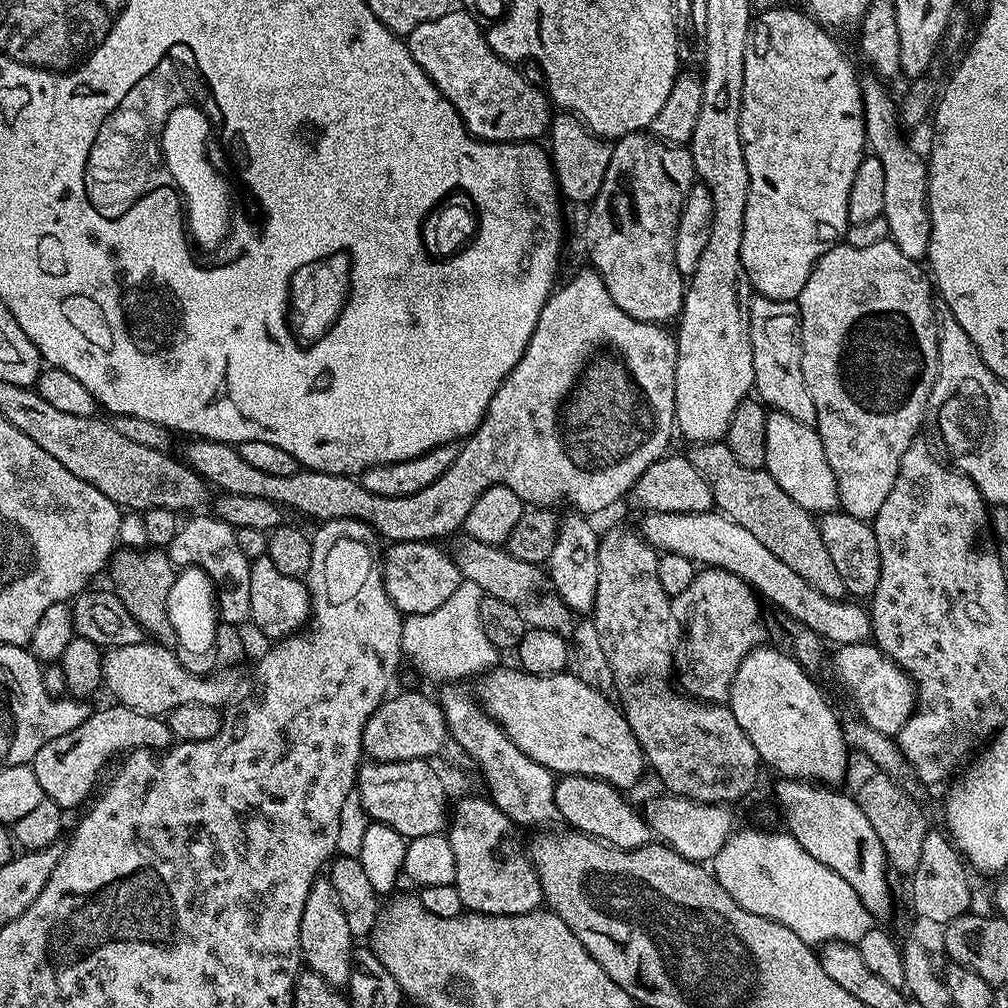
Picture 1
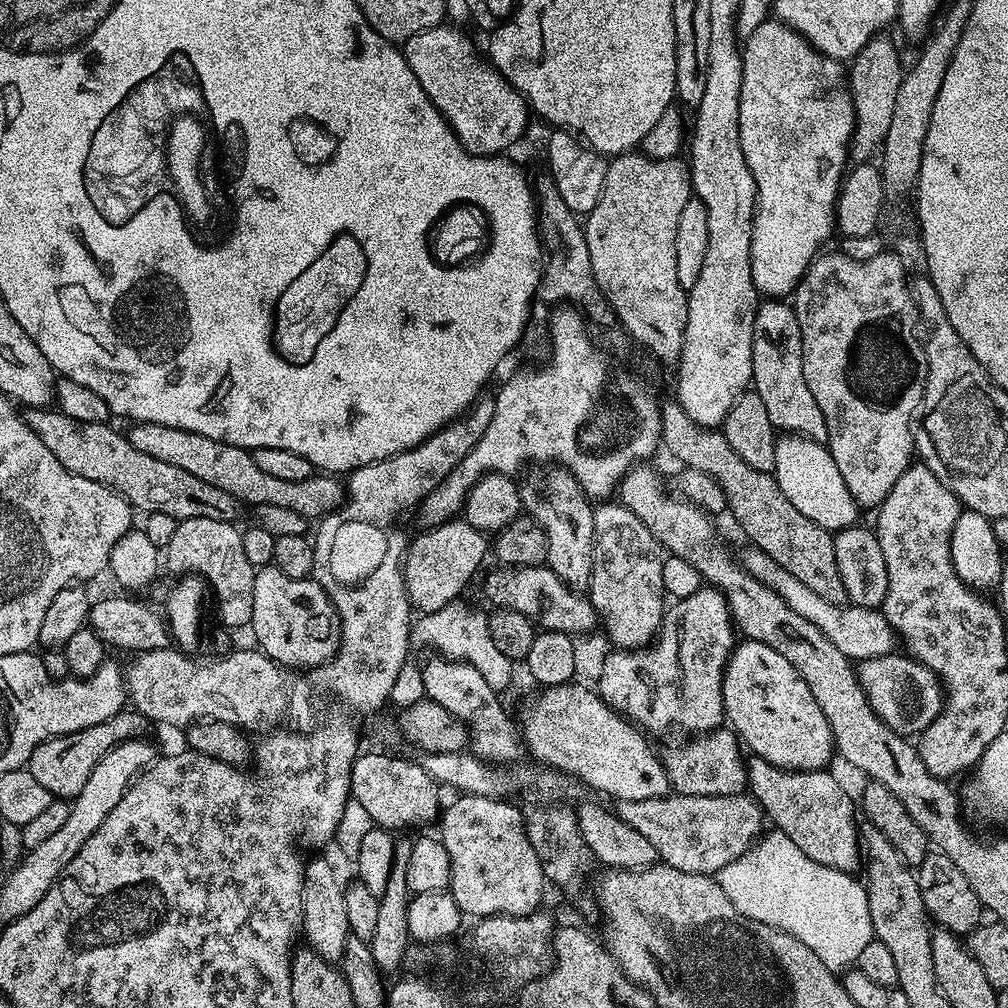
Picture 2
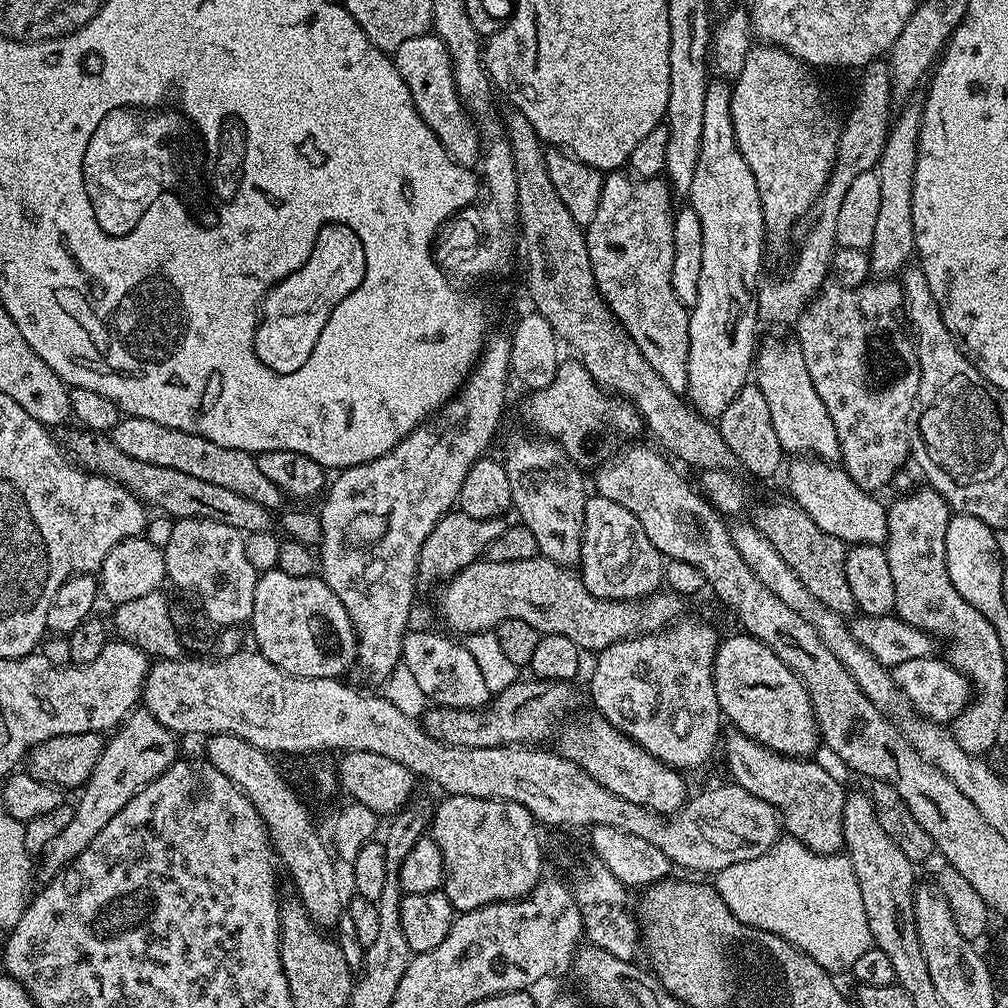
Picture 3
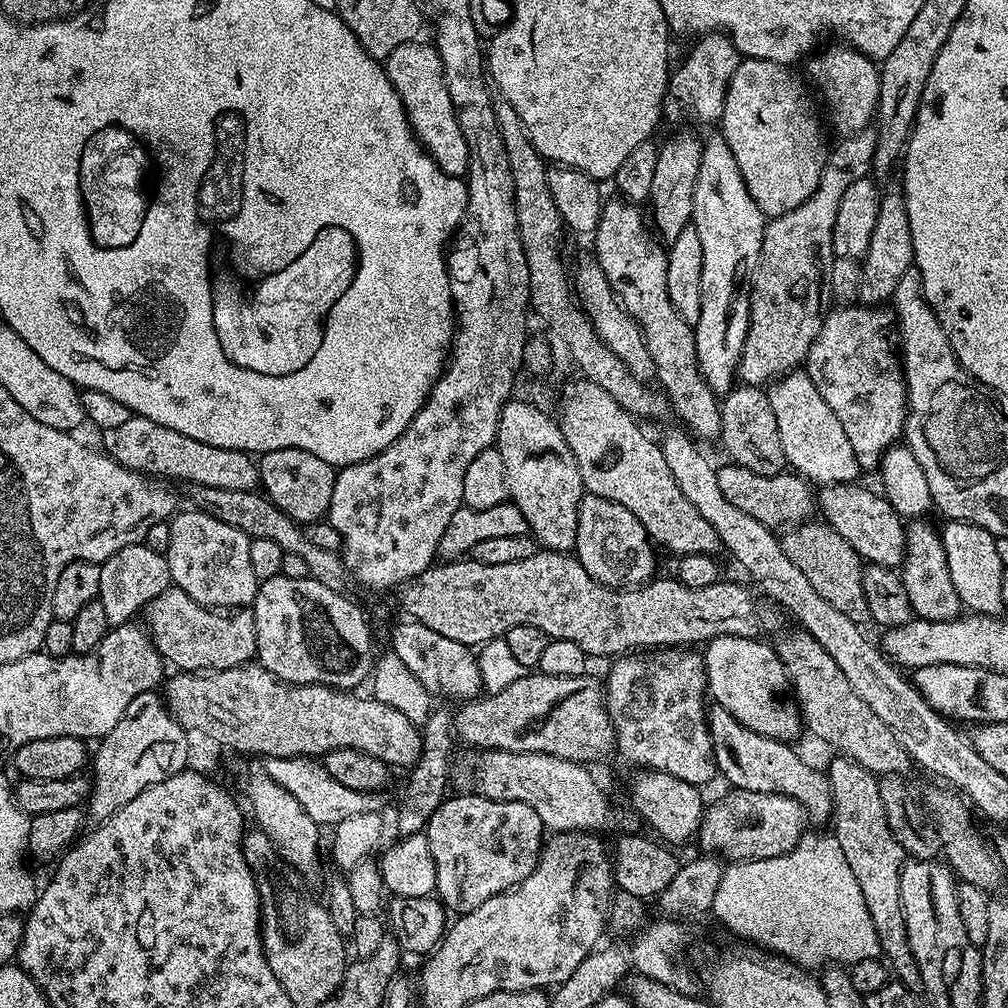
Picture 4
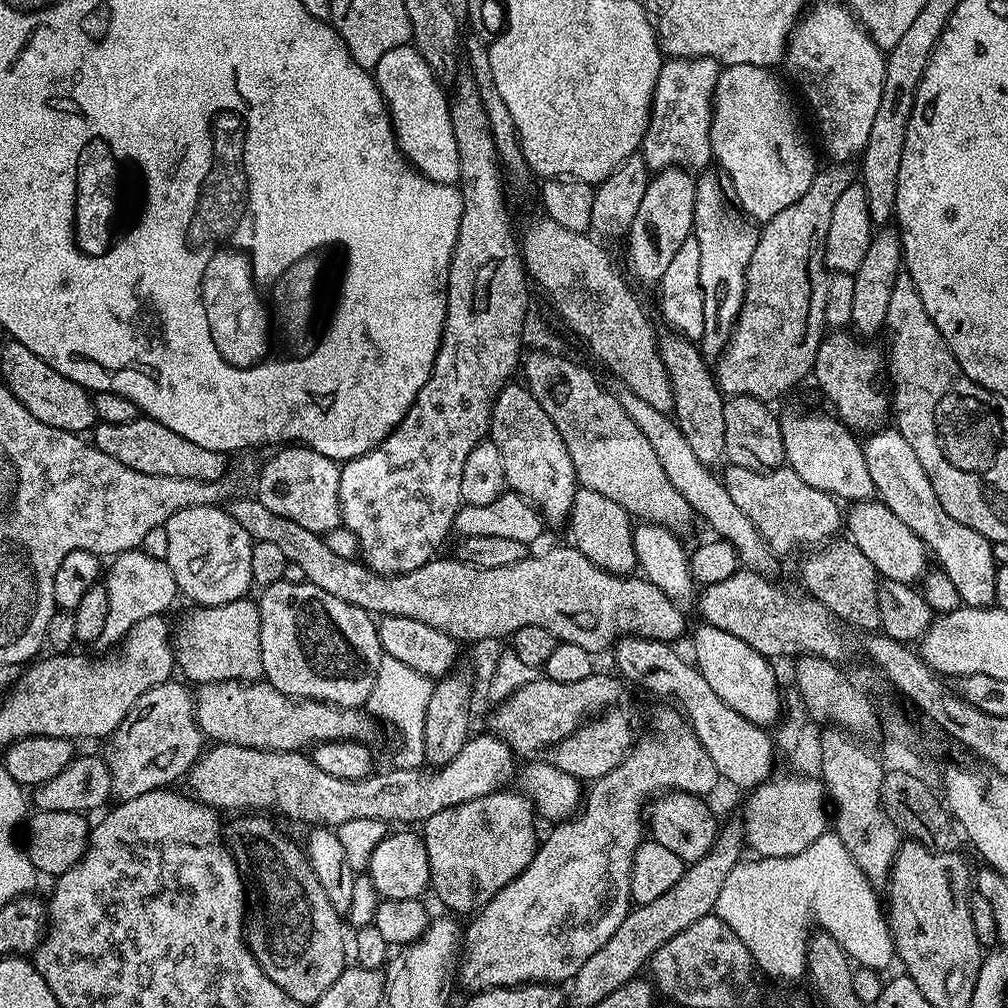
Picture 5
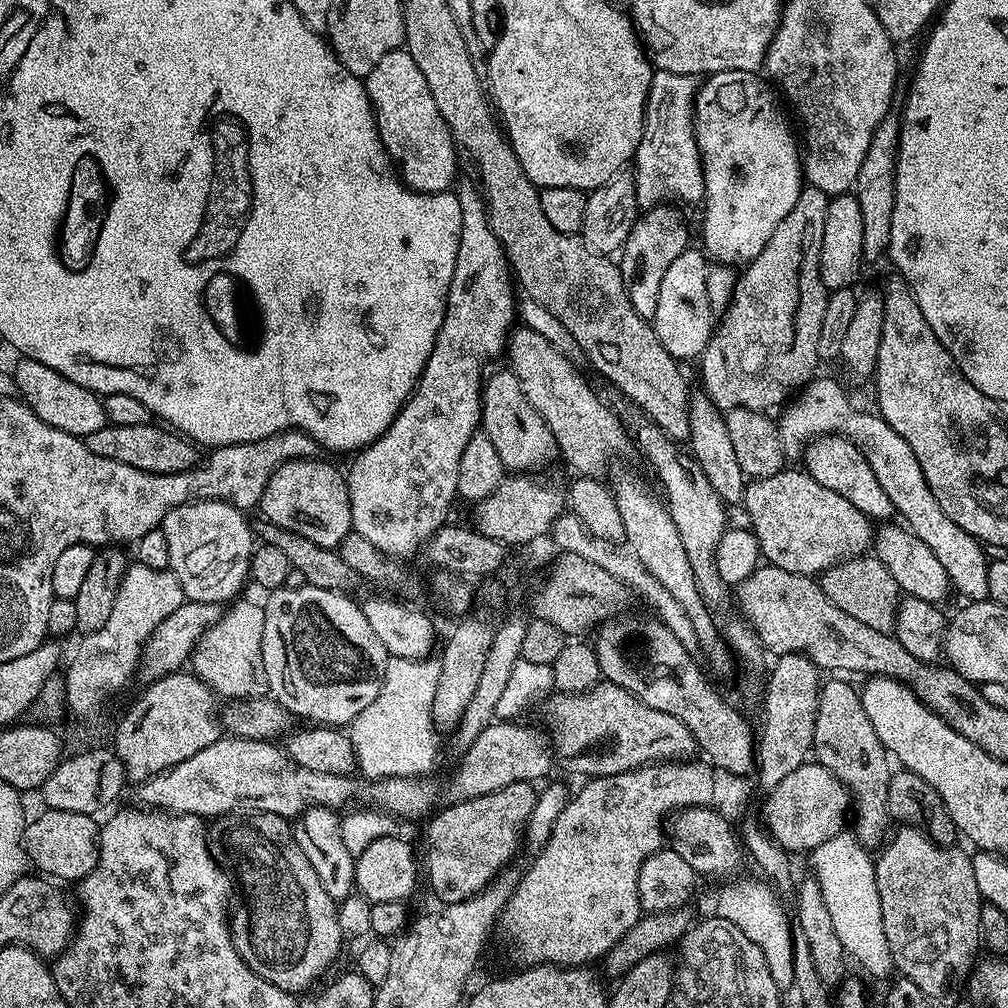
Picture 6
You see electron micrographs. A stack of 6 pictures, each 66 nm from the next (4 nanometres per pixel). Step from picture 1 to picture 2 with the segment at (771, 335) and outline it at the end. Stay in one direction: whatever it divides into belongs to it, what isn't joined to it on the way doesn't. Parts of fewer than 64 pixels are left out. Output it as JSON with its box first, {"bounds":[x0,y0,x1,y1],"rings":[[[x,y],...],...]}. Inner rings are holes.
{"bounds":[751,298,827,441],"rings":[[[768,298],[757,307],[752,331],[751,387],[762,398],[770,413],[770,422],[784,434],[805,436],[811,440],[827,441],[826,418],[806,386],[802,374],[802,330],[798,326],[796,309],[791,303]],[[765,303],[765,304],[764,304]]]}

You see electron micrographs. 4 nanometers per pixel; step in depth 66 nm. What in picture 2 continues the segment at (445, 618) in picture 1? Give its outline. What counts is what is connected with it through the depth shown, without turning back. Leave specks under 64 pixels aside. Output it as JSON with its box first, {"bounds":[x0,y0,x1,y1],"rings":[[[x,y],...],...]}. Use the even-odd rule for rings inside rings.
{"bounds":[409,599,513,692],"rings":[[[461,599],[453,600],[441,610],[417,617],[412,625],[409,643],[415,649],[432,647],[435,653],[448,659],[466,661],[486,678],[491,689],[502,692],[512,678],[513,661],[506,658],[490,638],[487,615],[480,614],[465,602]]]}

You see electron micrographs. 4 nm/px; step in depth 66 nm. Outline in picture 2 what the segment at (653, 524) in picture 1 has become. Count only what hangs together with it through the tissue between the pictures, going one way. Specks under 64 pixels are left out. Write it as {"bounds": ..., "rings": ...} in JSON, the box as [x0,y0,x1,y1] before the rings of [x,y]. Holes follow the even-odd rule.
{"bounds":[738,546,898,662],"rings":[[[755,546],[747,547],[738,552],[738,563],[754,578],[758,578],[758,582],[774,590],[774,594],[778,594],[778,598],[782,598],[782,602],[786,602],[790,610],[806,618],[806,622],[814,622],[814,626],[818,626],[818,630],[822,630],[822,634],[830,638],[830,642],[834,642],[834,646],[838,646],[838,650],[842,650],[842,654],[846,654],[849,660],[859,662],[878,656],[893,655],[895,648],[892,647],[897,647],[898,637],[890,622],[886,622],[880,608],[826,602],[826,598],[821,598],[816,591],[810,590],[806,582],[794,578],[790,570],[782,570],[782,566],[778,566],[778,562],[770,558],[770,554]]]}

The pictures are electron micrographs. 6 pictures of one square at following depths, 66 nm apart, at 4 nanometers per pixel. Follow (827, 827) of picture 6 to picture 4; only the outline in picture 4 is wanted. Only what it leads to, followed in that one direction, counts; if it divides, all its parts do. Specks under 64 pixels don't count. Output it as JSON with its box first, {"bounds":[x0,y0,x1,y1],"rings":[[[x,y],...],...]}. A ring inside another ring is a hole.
{"bounds":[698,788,804,862],"rings":[[[738,788],[721,801],[707,805],[704,817],[700,819],[698,841],[705,853],[715,854],[728,862],[778,858],[804,839],[804,824],[804,808],[794,798],[777,792],[751,792]]]}

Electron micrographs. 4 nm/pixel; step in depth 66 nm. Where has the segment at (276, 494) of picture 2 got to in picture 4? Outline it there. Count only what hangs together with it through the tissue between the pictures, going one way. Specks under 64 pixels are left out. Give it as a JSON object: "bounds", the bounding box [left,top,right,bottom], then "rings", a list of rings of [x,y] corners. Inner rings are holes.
{"bounds":[102,414,260,492],"rings":[[[133,414],[119,426],[103,429],[102,436],[104,455],[123,468],[149,478],[185,480],[188,486],[218,486],[218,490],[254,492],[260,488],[260,470],[257,461],[249,453],[210,446],[207,442],[198,442],[198,438],[186,438],[186,434],[158,426],[158,422],[150,422],[150,418]]]}

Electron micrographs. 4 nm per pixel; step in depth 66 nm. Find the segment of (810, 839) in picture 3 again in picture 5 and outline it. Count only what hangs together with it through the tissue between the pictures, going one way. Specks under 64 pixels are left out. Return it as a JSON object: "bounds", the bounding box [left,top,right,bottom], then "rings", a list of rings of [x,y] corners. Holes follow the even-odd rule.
{"bounds":[614,634,778,790],"rings":[[[635,634],[623,636],[614,645],[615,671],[629,685],[637,684],[656,696],[673,696],[676,699],[675,707],[694,730],[698,742],[706,746],[706,754],[710,754],[714,766],[718,766],[720,778],[729,779],[743,790],[751,790],[757,784],[767,784],[773,779],[772,767],[778,759],[777,745],[771,735],[768,737],[769,729],[759,728],[754,722],[742,718],[738,710],[730,710],[730,706],[726,706],[726,702],[722,702],[722,698],[710,690],[710,685],[706,678],[702,678],[695,663],[688,661],[687,664],[672,648],[675,647],[663,640],[648,640]]]}

